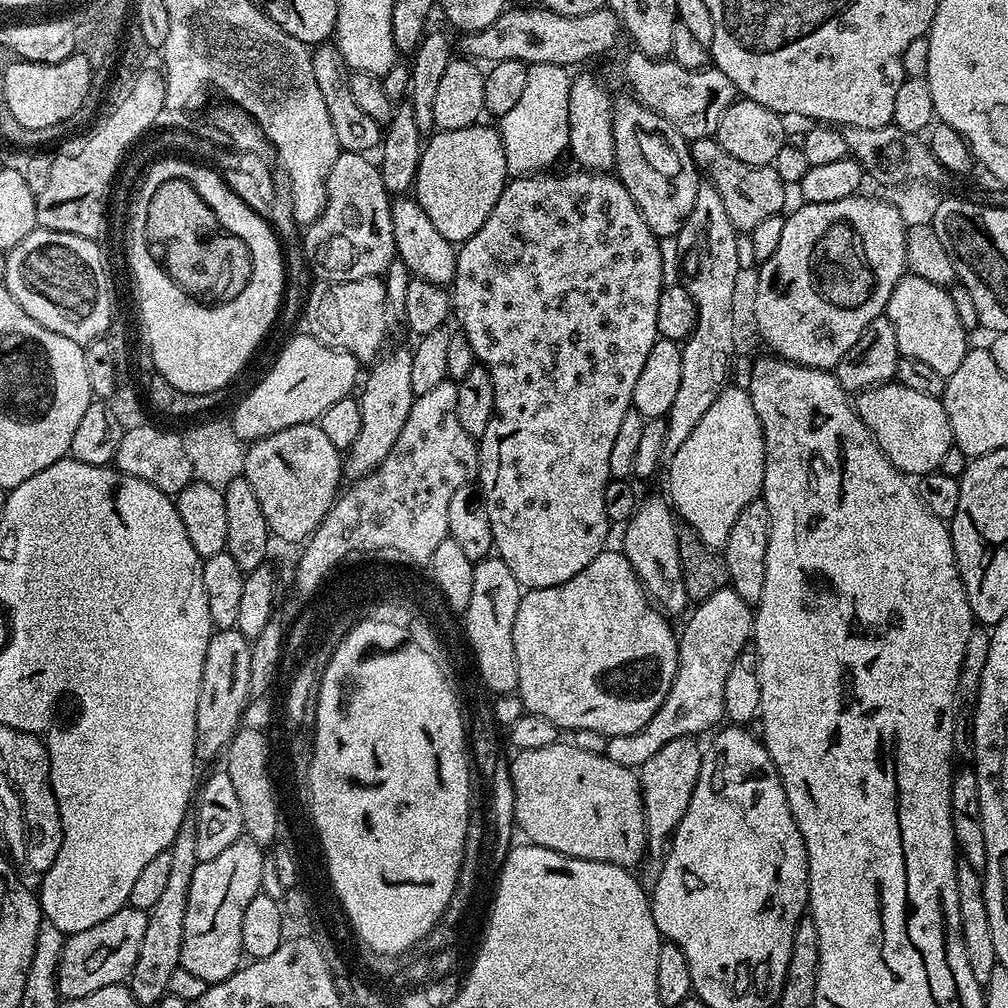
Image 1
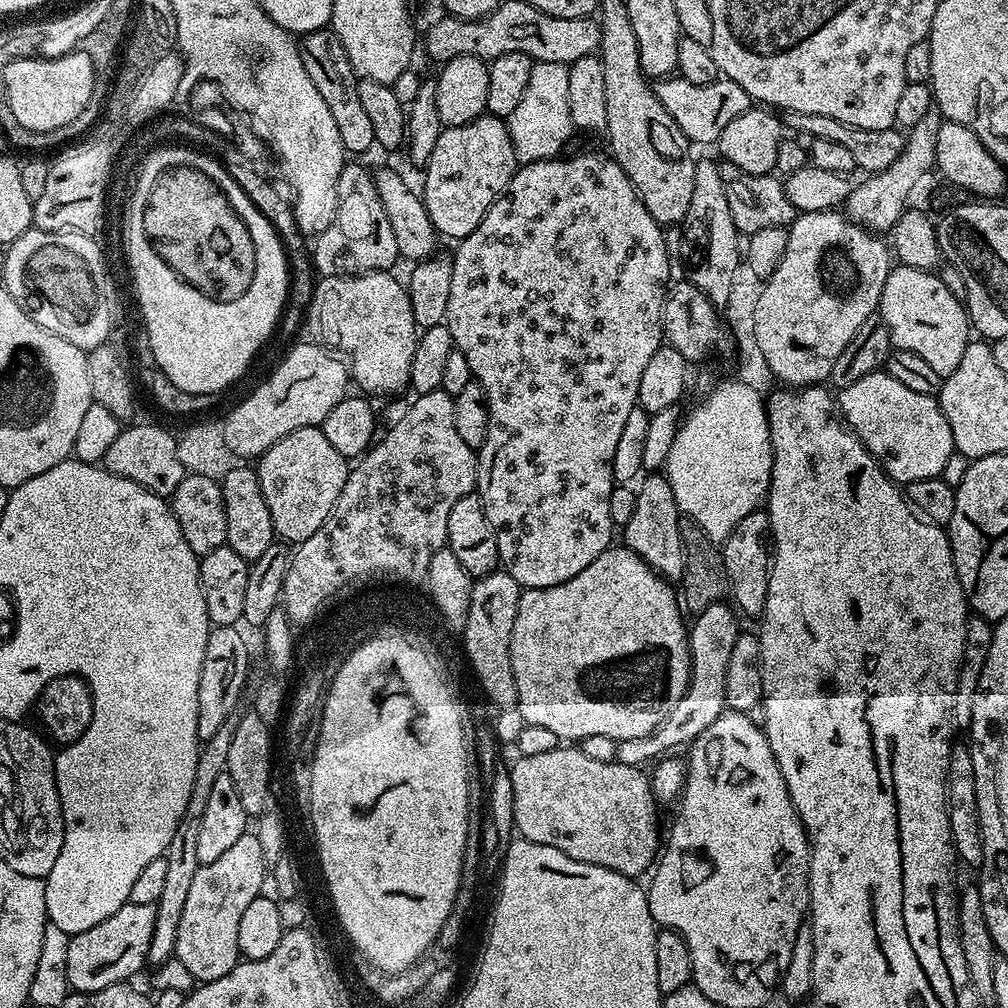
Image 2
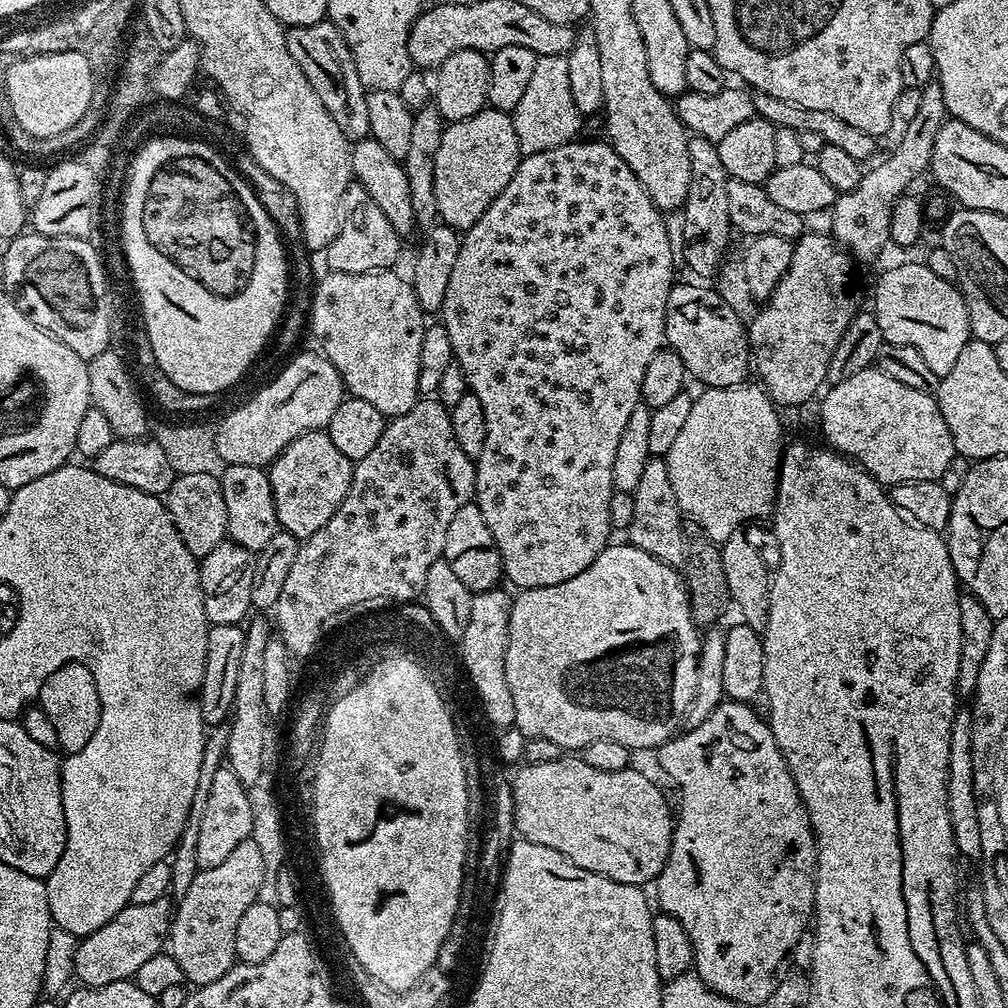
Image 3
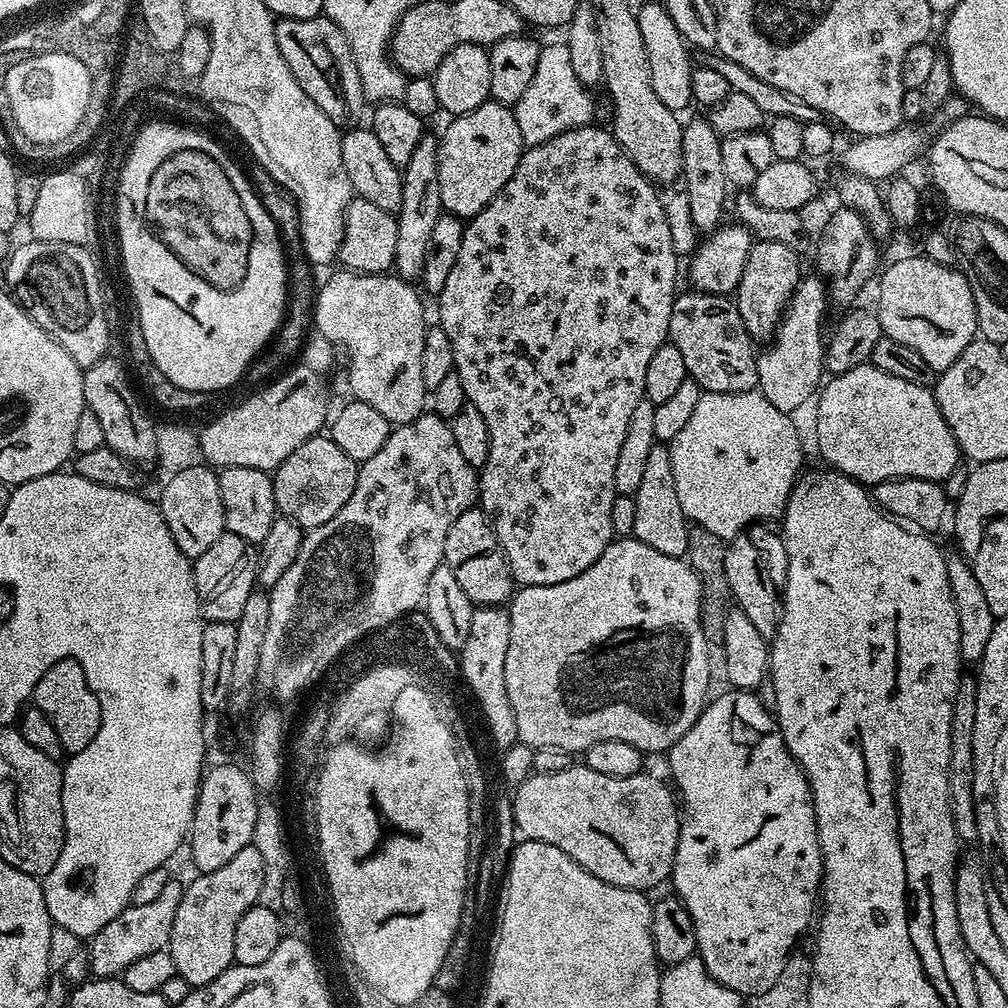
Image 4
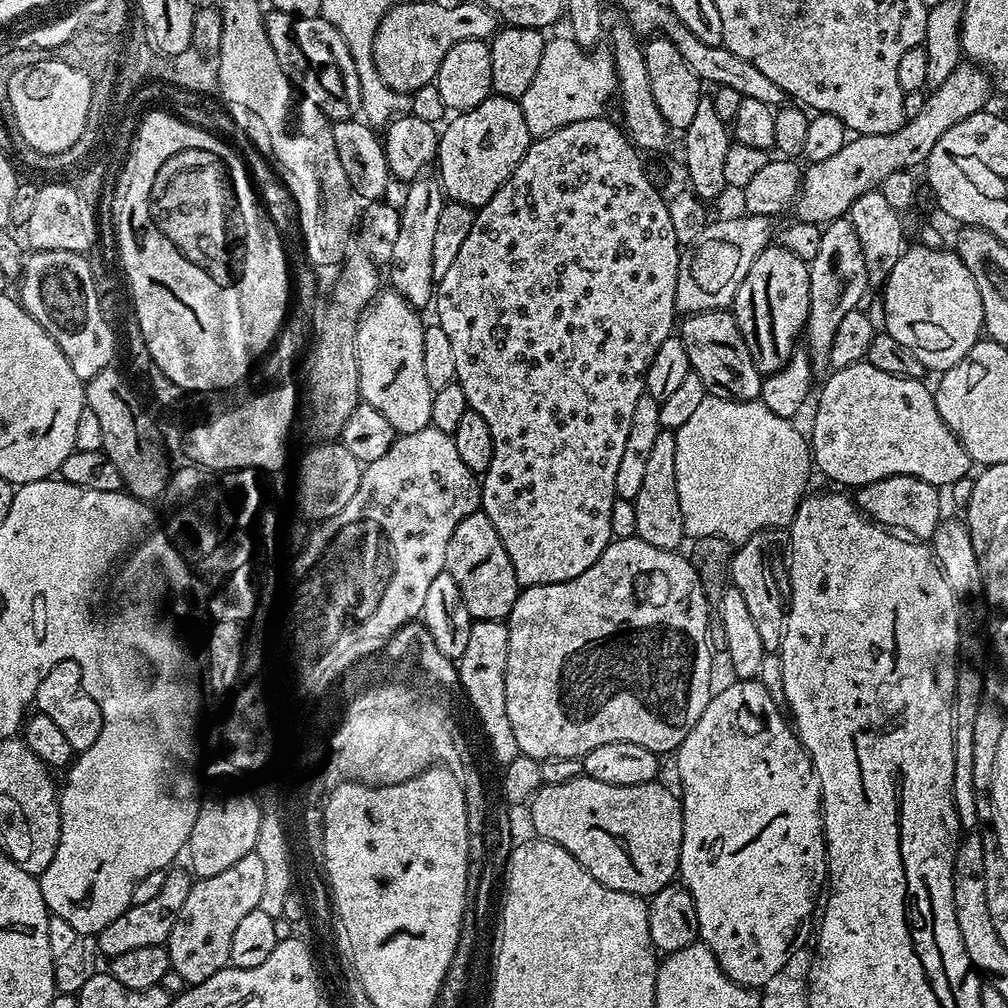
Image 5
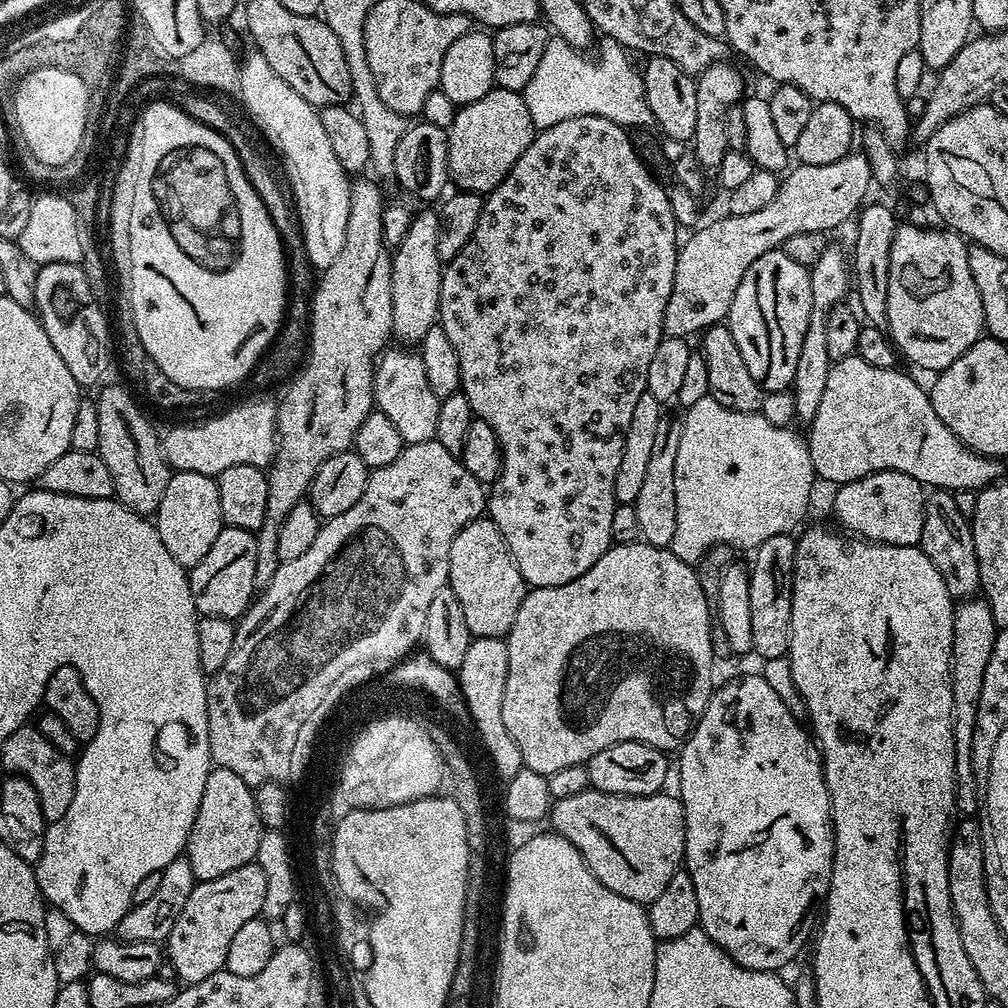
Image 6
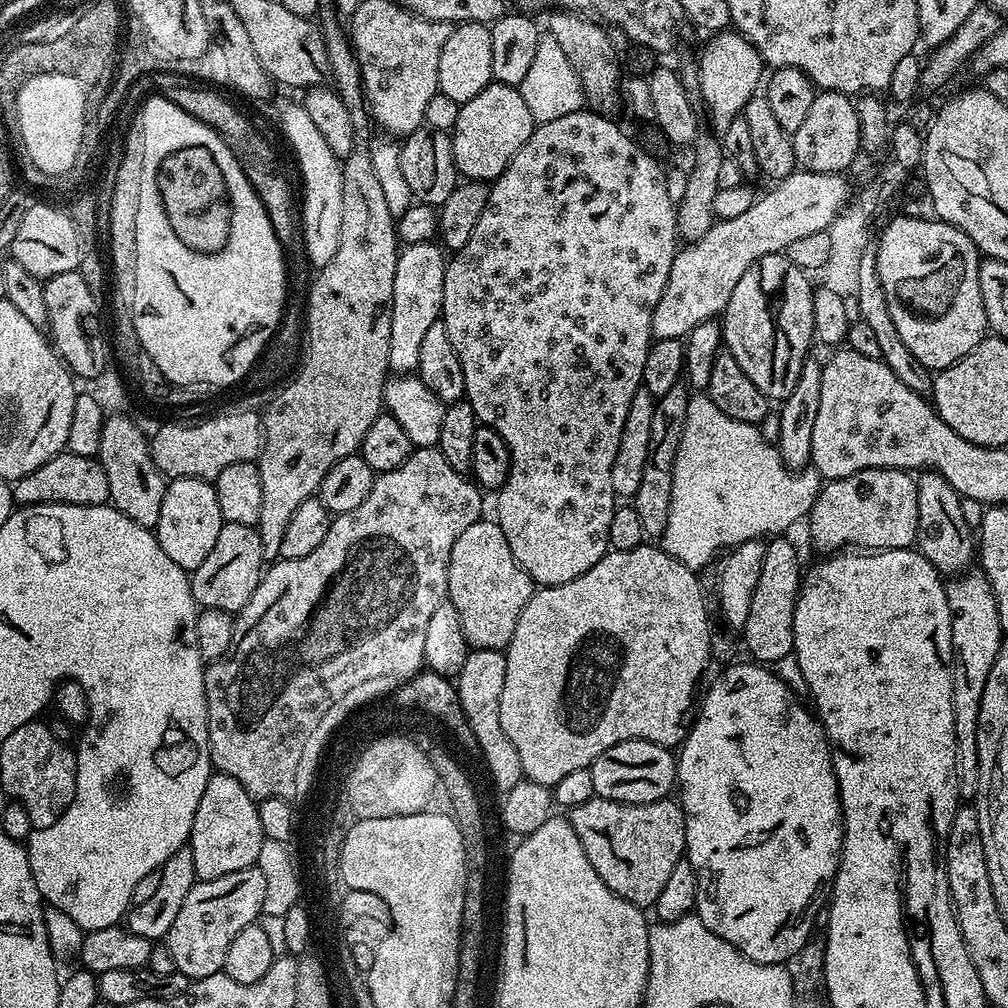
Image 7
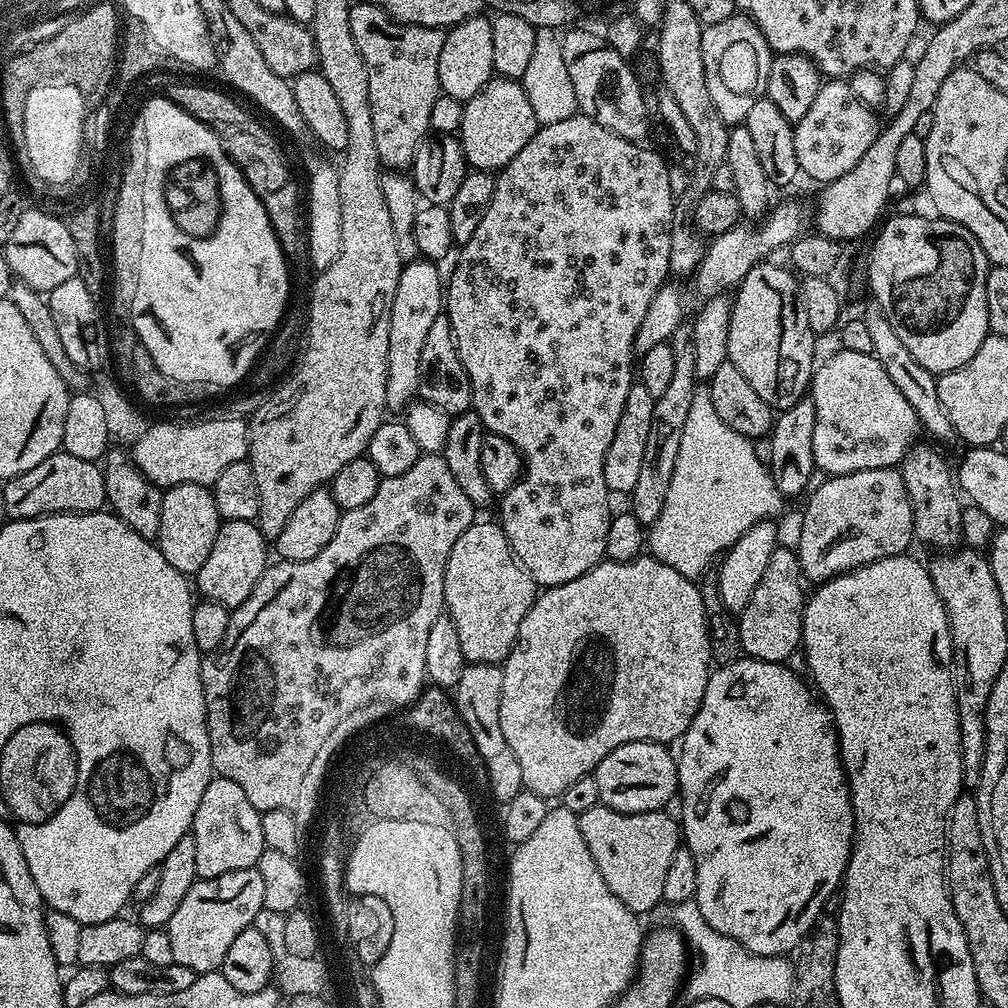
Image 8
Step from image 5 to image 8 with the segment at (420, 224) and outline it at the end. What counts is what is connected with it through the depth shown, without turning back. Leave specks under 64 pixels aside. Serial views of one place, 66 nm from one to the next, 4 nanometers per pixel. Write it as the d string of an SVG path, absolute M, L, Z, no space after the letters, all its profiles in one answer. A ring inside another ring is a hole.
M417 258L415 260L409 260L400 269L400 277L398 278L398 290L394 294L394 302L392 303L392 309L390 310L390 346L388 347L388 377L386 378L386 405L389 409L400 408L412 404L417 399L420 391L420 367L422 366L422 350L426 346L426 337L430 335L430 326L434 326L434 318L438 318L442 315L442 309L446 304L446 288L442 283L442 276L440 280L440 272L435 263L427 258Z

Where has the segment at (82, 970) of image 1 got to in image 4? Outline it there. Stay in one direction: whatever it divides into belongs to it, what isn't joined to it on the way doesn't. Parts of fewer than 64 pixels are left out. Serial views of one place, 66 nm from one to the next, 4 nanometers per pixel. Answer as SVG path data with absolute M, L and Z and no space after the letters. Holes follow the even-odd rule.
M170 878L163 888L151 902L146 902L143 906L129 903L127 908L123 908L118 914L118 918L114 918L114 922L106 922L106 926L102 926L102 930L91 933L89 942L86 944L86 952L88 948L88 964L92 967L91 975L96 978L116 978L126 970L126 966L130 966L133 962L138 962L138 958L146 958L146 954L154 954L155 952L165 951L170 942L170 930L174 926L174 914L178 914L178 902L182 902L184 897L185 885L179 884L176 878Z

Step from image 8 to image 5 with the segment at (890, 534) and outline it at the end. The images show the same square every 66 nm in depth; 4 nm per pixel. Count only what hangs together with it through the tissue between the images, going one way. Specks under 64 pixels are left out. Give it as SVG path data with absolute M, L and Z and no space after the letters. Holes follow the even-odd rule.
M891 476L870 482L855 493L854 503L868 519L889 530L899 530L920 542L931 541L942 521L937 485L927 484L913 476Z

